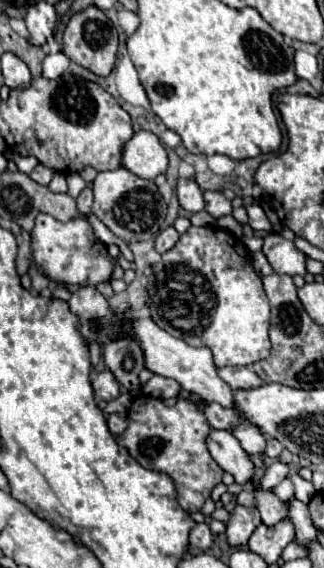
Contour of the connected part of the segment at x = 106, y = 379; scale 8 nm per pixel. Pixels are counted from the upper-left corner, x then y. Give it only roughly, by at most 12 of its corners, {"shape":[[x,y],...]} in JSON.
{"shape":[[111,370],[95,376],[97,398],[111,402],[119,396],[119,382]]}

